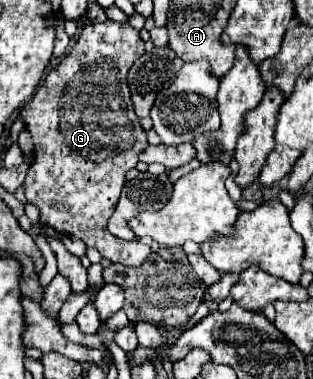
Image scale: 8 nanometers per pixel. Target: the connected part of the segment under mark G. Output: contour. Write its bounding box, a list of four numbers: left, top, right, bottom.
[20,20,150,266]

